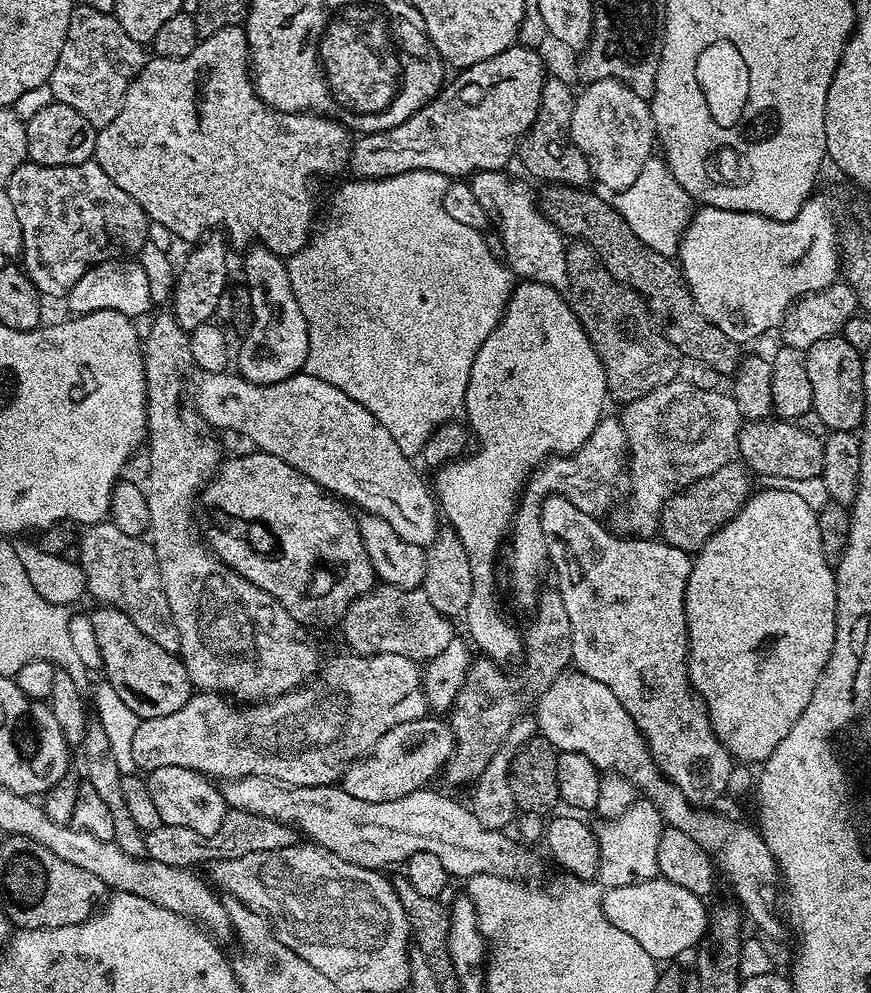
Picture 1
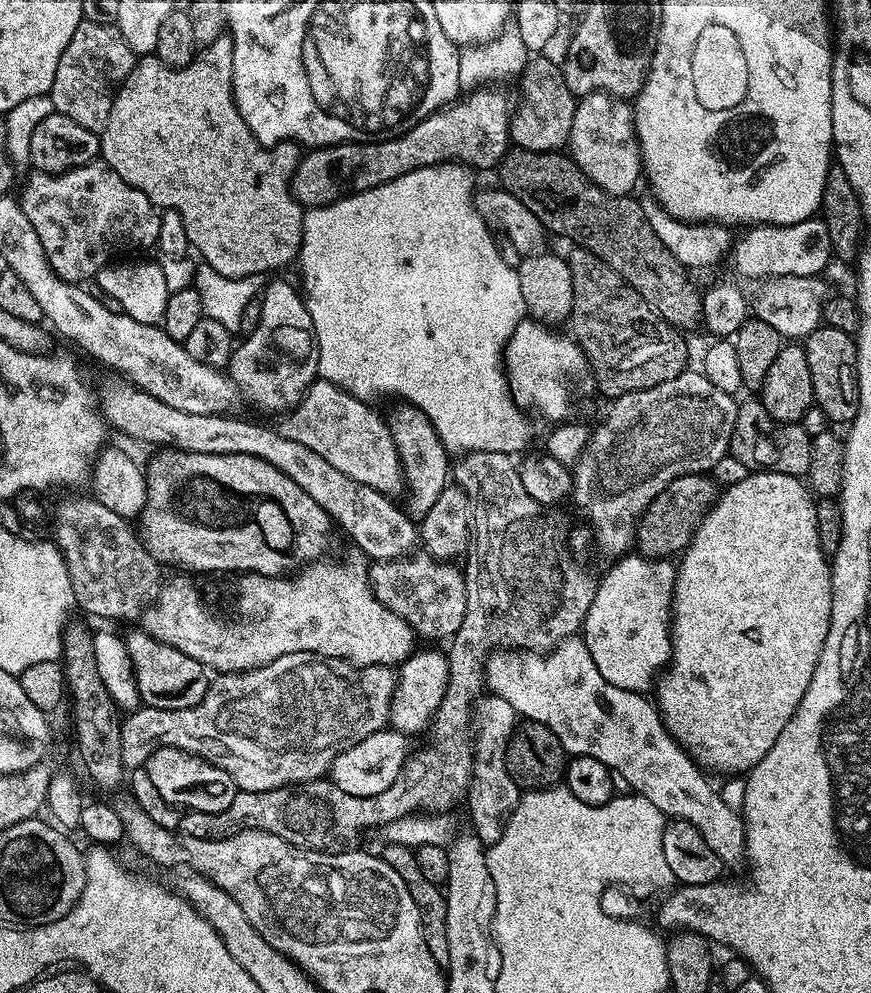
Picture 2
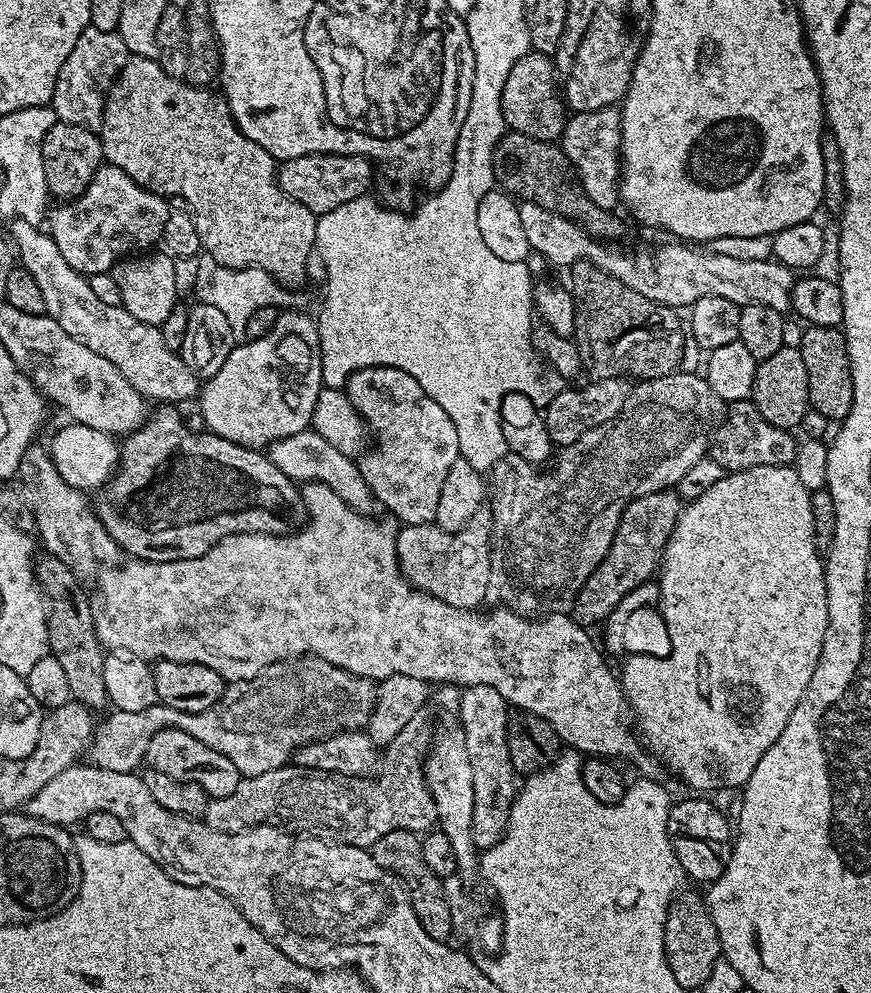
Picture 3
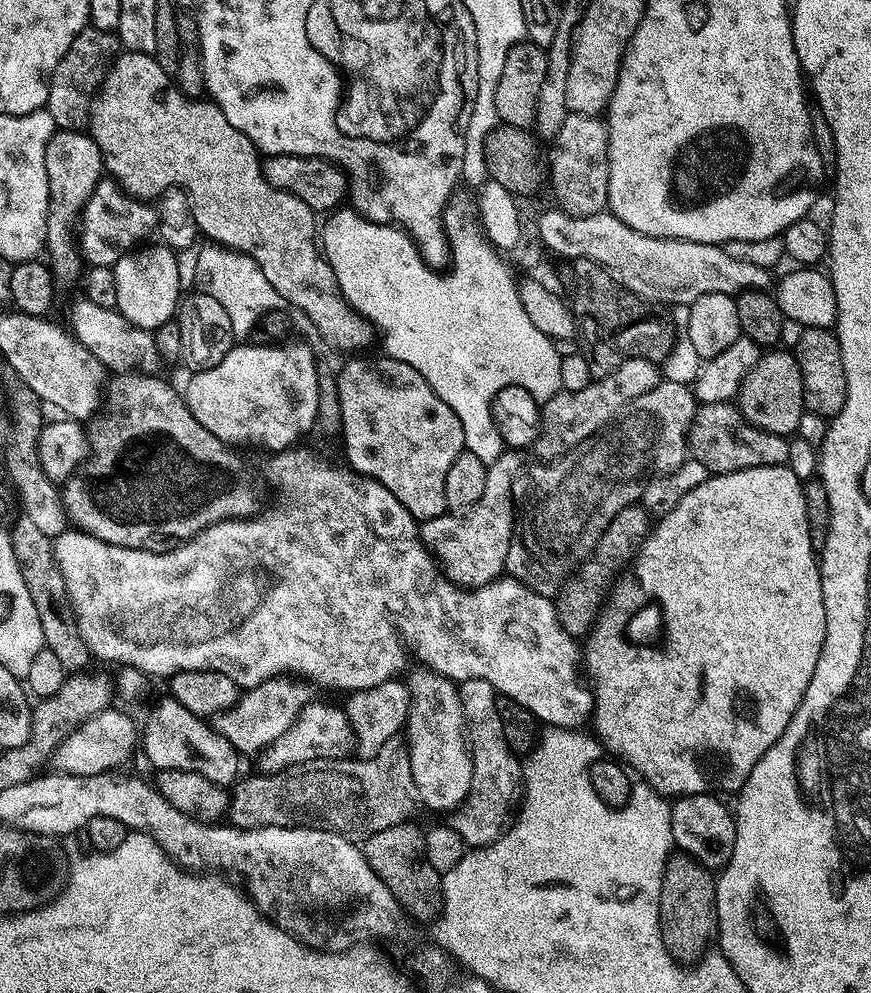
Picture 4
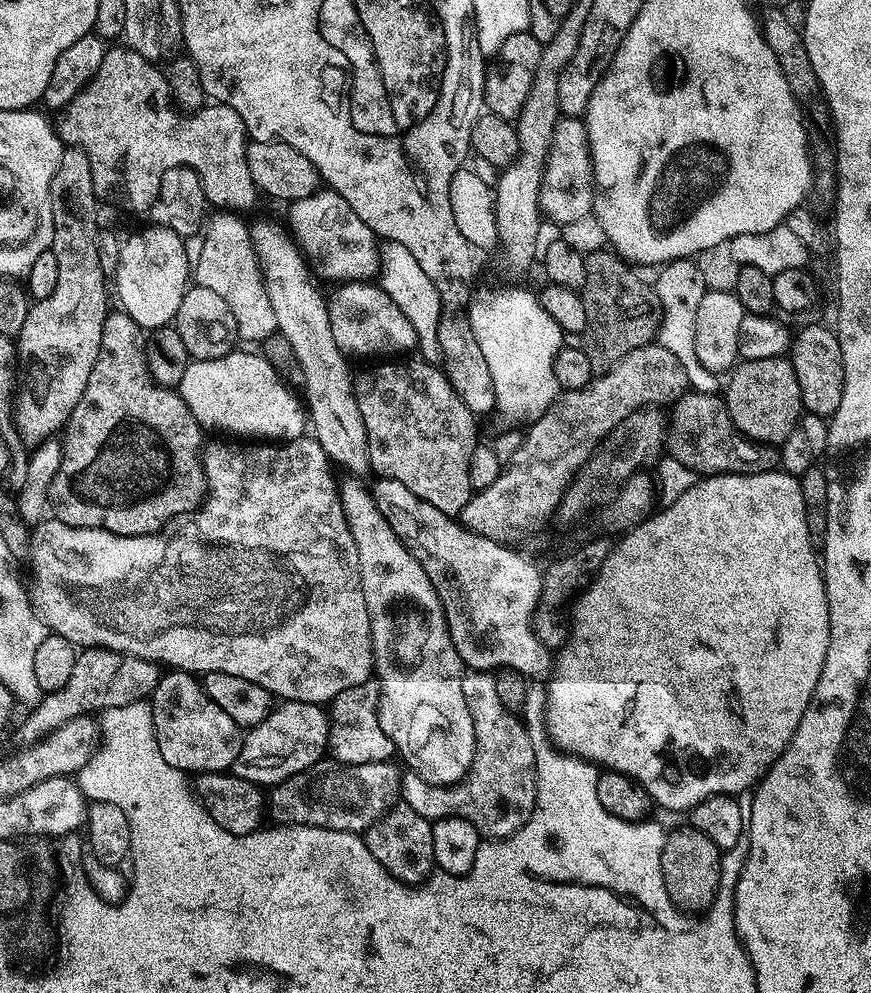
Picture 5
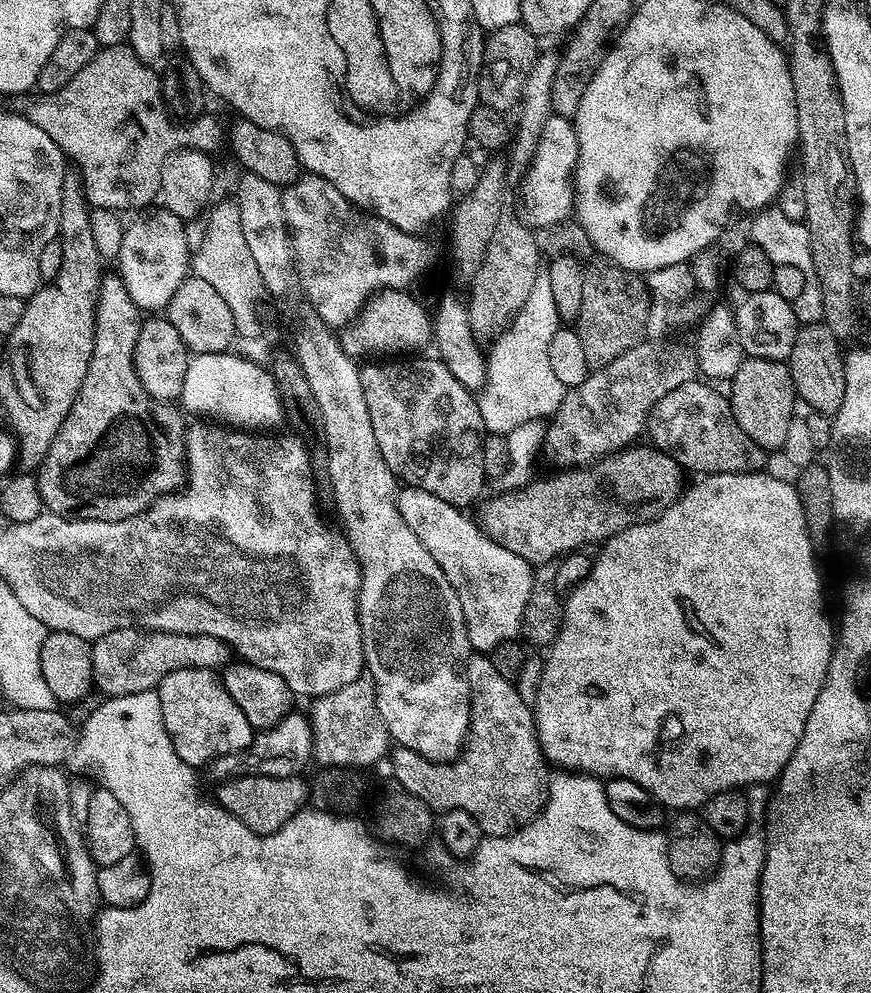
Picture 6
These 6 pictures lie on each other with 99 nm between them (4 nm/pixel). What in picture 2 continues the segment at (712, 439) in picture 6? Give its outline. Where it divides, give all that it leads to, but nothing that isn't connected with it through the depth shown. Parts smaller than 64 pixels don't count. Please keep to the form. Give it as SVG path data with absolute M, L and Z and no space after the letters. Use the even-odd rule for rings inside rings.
M758 398L752 400L741 399L736 406L736 417L734 418L734 434L730 438L728 447L730 455L744 462L749 470L757 472L777 472L778 474L790 474L801 478L807 477L810 470L810 452L812 450L812 436L806 434L806 430L800 423L783 424L774 418L766 410L766 406Z

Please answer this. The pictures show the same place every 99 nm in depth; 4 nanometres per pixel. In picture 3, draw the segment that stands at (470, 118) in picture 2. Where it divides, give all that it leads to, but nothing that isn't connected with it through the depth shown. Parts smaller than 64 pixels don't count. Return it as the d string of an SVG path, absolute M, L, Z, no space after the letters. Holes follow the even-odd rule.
M306 154L290 158L279 165L276 181L282 191L294 202L302 202L306 210L323 214L338 210L346 202L354 202L369 191L372 184L372 168L363 156L339 156L338 154Z

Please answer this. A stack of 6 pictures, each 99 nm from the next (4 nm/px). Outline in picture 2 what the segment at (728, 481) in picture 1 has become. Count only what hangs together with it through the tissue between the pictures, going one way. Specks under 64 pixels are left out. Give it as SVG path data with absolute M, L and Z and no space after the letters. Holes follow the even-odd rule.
M703 473L683 475L682 478L675 479L650 502L640 516L634 541L637 551L652 559L670 558L681 553L692 541L701 518L715 504L719 493L720 488L716 480Z

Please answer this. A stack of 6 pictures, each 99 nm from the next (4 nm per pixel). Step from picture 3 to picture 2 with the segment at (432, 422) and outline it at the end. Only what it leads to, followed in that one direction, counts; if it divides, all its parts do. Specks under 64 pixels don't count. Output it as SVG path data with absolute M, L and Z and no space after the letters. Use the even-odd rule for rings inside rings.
M407 402L397 405L392 413L387 413L386 419L404 471L404 486L408 496L406 511L413 521L420 522L437 502L442 490L450 484L450 453L422 409Z

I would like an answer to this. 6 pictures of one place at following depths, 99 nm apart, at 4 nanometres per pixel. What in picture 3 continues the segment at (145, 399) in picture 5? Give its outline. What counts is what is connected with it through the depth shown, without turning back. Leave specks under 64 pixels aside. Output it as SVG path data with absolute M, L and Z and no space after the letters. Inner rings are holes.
M160 406L156 413L149 415L144 423L135 432L129 432L123 437L120 444L120 462L116 466L114 475L104 483L104 487L99 489L94 496L94 507L96 517L106 526L106 534L114 538L114 542L120 547L121 553L137 560L149 560L150 562L178 562L179 560L189 560L198 558L206 554L214 545L219 544L222 538L227 536L237 536L243 532L264 532L268 536L283 536L301 527L305 519L304 498L297 481L291 480L274 462L269 460L263 451L254 448L243 448L240 444L230 442L226 438L216 436L207 430L195 432L192 428L184 425L184 420L180 417L181 409L176 406Z

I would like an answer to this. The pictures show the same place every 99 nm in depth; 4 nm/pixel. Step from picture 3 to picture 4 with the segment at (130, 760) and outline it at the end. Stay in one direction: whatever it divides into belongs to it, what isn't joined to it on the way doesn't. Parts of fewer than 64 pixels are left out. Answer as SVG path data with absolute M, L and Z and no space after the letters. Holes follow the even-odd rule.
M290 678L267 680L257 688L249 688L243 693L235 707L219 713L218 731L241 754L263 753L265 748L272 747L273 742L282 738L282 734L286 734L286 730L290 730L290 726L296 720L296 715L303 710L305 704L309 703L310 696L308 696L307 690L309 691L303 683L295 682ZM110 706L105 712L94 714L82 726L78 726L63 742L56 747L51 767L57 772L74 774L75 776L102 776L111 773L122 763L132 750L138 746L138 724L124 712L119 712L116 706Z

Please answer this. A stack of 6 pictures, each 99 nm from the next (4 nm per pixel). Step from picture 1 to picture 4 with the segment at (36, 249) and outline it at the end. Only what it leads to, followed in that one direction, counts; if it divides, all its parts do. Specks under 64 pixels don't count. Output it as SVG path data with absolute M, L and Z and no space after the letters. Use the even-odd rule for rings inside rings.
M101 178L96 183L94 194L84 207L84 215L78 226L78 244L83 259L92 266L112 268L128 252L141 247L151 232L153 235L157 231L158 212L151 203L128 195L114 180Z

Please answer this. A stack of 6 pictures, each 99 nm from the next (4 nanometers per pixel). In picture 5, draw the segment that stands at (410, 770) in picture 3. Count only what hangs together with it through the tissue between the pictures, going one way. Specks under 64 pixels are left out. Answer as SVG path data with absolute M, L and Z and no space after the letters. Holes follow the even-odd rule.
M325 758L314 766L302 770L293 776L284 776L272 788L272 793L266 796L266 812L273 816L275 823L280 826L301 824L315 828L329 828L339 832L354 832L363 834L368 827L381 820L389 807L401 799L400 782L401 769L395 768L392 760L370 762L369 764L344 764L341 760Z

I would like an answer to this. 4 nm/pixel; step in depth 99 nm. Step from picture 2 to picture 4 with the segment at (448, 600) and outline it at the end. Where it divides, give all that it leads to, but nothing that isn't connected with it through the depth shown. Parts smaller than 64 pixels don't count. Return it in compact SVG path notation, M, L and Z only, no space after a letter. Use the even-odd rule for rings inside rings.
M512 450L505 451L503 456L487 465L486 486L482 496L468 508L457 511L455 514L445 514L438 518L423 521L419 527L422 539L432 554L442 563L443 571L451 583L462 589L474 590L483 584L497 579L508 560L508 551L512 548L512 519L516 512L512 509L512 475L516 472L517 453Z

